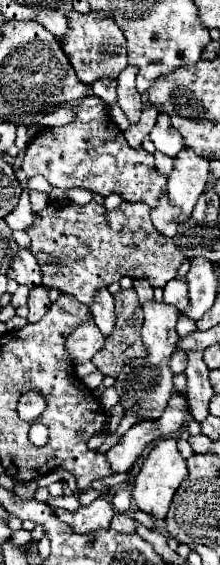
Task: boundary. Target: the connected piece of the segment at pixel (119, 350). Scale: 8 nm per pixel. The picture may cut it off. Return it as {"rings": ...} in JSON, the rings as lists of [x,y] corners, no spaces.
{"rings":[[[121,289],[115,295],[113,335],[105,337],[105,343],[103,343],[101,351],[97,351],[97,355],[91,359],[97,367],[97,371],[101,371],[103,375],[117,377],[121,373],[123,365],[129,365],[137,357],[145,357],[145,343],[141,341],[141,325],[143,325],[143,311],[141,311],[141,303],[137,299],[137,293],[133,289]]]}

